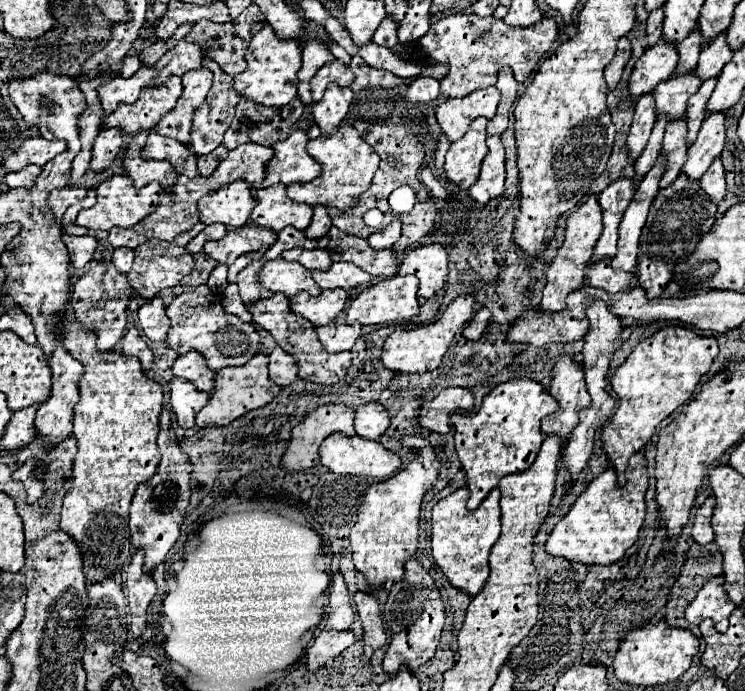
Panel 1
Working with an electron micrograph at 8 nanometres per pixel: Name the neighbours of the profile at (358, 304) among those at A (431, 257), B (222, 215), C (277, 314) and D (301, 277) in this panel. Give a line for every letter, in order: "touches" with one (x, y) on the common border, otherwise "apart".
A: touches (416, 278)
B: apart
C: apart
D: apart

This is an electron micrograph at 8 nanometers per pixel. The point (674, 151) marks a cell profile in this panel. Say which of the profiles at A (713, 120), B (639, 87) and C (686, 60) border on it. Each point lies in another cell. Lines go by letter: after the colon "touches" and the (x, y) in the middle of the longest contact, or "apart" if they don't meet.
A: touches (683, 162)
B: apart
C: apart

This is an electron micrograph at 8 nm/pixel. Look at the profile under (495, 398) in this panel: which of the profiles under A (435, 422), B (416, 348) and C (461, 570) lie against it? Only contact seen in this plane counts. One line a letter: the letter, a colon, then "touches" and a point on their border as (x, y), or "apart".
A: touches (453, 414)
B: apart
C: touches (480, 503)

